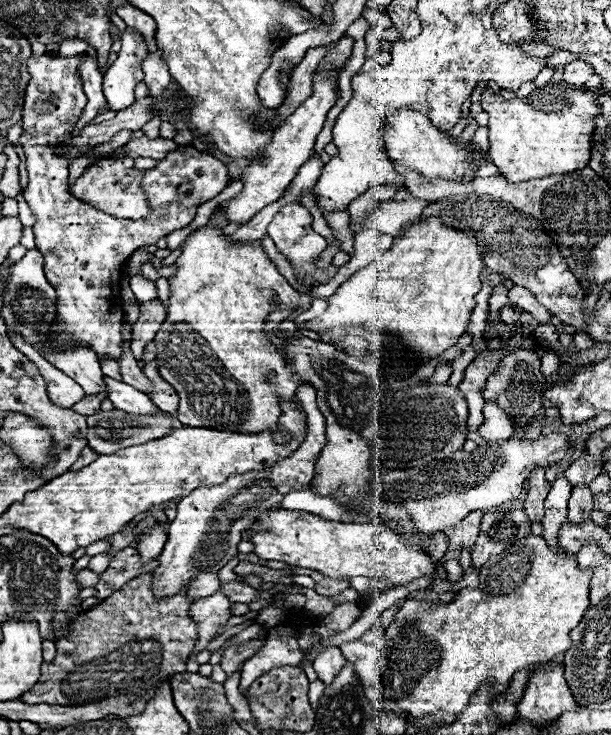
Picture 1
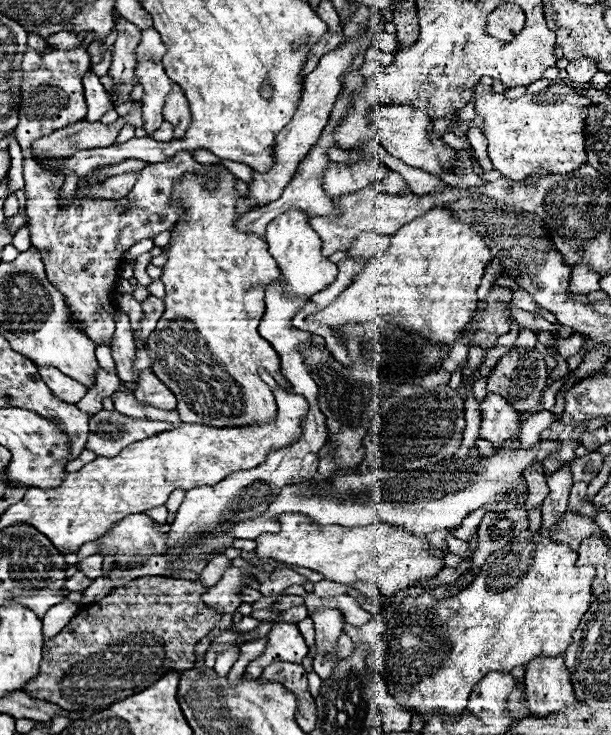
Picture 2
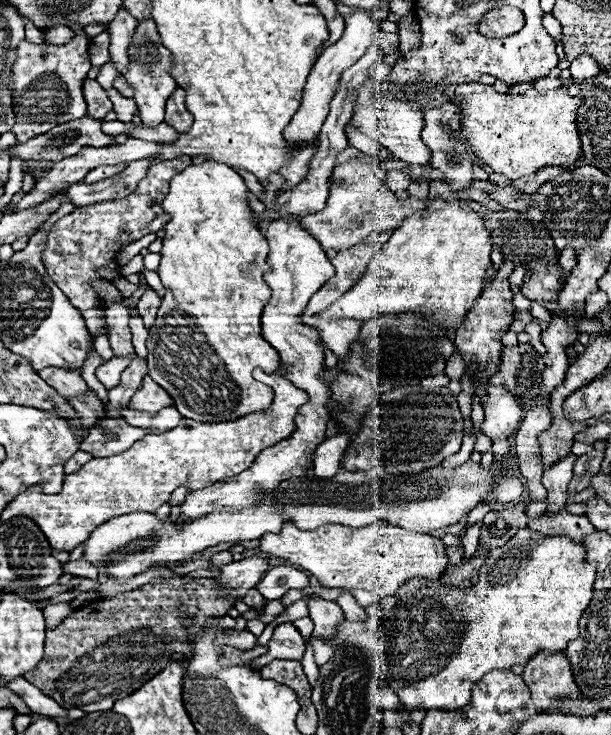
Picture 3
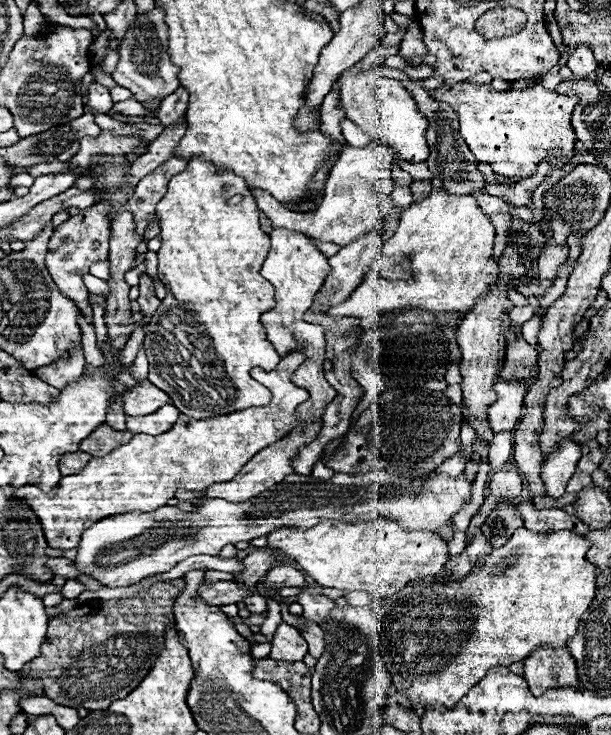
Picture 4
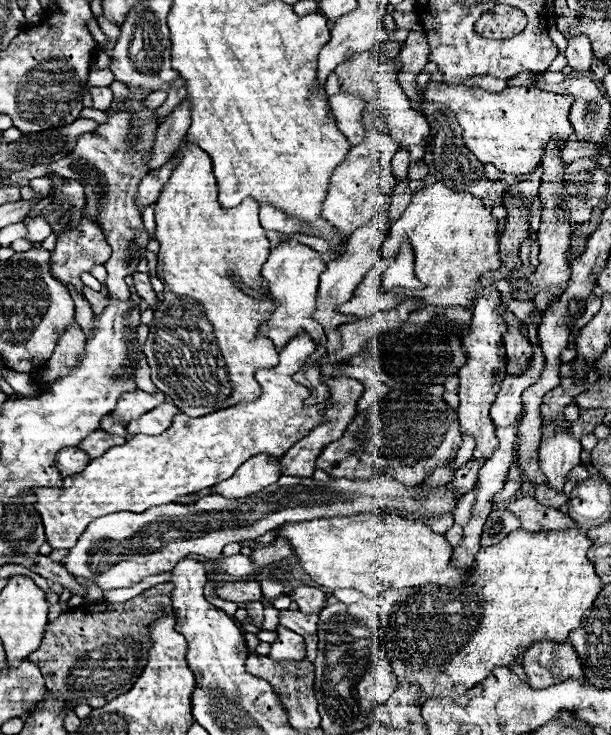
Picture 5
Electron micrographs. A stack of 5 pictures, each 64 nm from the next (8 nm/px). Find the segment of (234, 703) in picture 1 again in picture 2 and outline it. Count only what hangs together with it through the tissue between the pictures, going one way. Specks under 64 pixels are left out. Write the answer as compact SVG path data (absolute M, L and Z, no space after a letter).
M267 637L260 638L253 642L249 642L240 646L240 658L236 660L236 664L232 666L230 674L228 674L228 680L230 680L230 686L236 686L238 684L238 678L244 674L246 666L249 662L256 659L264 651L267 644Z

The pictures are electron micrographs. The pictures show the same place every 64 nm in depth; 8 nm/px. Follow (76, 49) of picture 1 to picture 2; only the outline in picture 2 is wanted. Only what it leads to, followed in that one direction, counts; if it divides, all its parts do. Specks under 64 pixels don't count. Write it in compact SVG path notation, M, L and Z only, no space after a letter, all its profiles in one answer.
M60 31L48 38L48 45L54 46L61 50L71 50L76 47L87 47L94 40L94 34L88 33L86 37L80 40L76 35L66 31Z

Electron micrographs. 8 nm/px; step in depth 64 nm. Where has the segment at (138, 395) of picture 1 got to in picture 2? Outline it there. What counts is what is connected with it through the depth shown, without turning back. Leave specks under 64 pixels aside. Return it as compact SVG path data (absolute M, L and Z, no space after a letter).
M124 384L118 386L118 390L112 396L114 406L118 412L128 414L128 416L138 416L138 418L150 418L150 420L164 420L168 424L172 424L174 428L180 424L178 414L176 412L166 412L160 408L152 408L148 404L142 404L140 400L136 400L134 394L128 394L128 388Z

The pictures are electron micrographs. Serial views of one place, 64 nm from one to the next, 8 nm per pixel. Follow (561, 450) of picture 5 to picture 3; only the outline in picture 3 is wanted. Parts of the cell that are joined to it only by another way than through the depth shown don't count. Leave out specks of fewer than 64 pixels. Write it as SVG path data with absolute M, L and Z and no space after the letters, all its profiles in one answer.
M570 454L560 460L560 464L554 464L554 468L544 470L542 482L548 490L548 506L546 512L562 512L566 508L566 498L568 498L568 484L572 480L572 466L574 466L576 456Z

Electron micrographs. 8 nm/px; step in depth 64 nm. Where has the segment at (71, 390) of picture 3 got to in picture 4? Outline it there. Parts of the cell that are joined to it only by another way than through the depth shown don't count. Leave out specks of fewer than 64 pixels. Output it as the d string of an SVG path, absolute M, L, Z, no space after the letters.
M78 350L64 360L38 368L35 374L40 380L46 380L50 386L64 390L68 384L78 382L78 378L82 376L82 370L84 370L84 354Z

